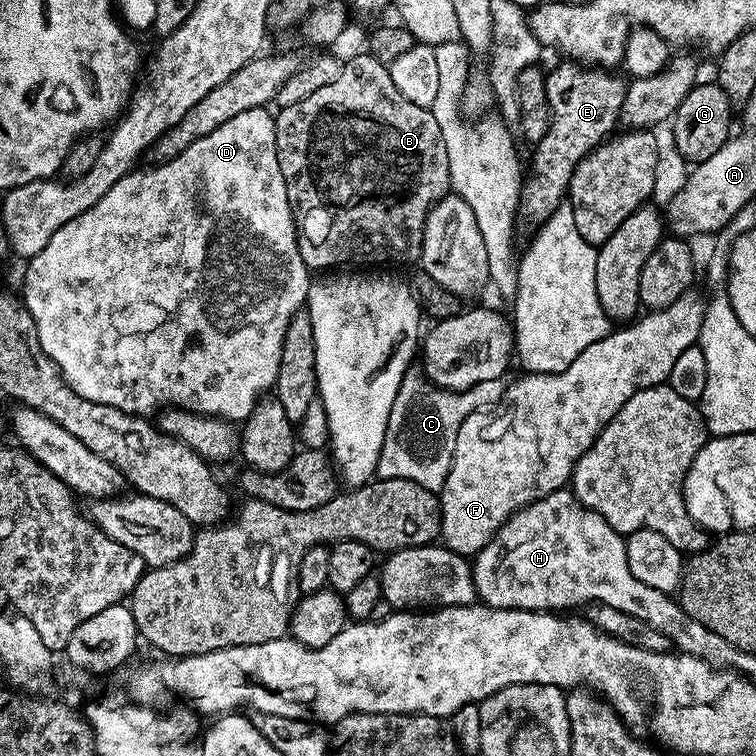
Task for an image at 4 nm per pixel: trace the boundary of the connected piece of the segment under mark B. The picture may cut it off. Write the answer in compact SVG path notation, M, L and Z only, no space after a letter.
M362 54L362 56L356 56L349 64L345 63L340 69L338 78L334 78L334 82L328 83L326 86L322 86L322 90L314 90L314 94L310 94L310 98L302 98L302 102L294 102L294 106L286 106L280 108L275 113L276 117L276 149L278 150L278 166L282 170L282 178L286 182L286 194L288 195L288 201L292 207L292 217L296 223L296 241L300 247L300 253L302 258L306 262L306 266L310 270L316 270L316 268L328 268L324 270L332 270L335 264L344 264L340 266L360 266L356 264L384 264L387 260L412 260L415 261L420 254L420 247L422 246L422 238L424 237L424 227L426 226L426 218L428 217L428 211L443 198L443 196L449 195L450 192L450 162L446 158L446 142L442 142L442 130L438 130L438 122L434 118L431 108L423 108L422 106L414 106L414 102L409 102L398 91L398 86L394 86L394 78L390 78L388 73L388 65L383 64L380 61L376 61L375 58L369 54Z

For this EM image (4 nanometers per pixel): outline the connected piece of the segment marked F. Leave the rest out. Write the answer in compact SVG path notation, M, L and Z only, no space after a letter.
M696 290L686 291L678 302L670 302L668 308L645 311L627 326L617 327L620 328L617 332L616 329L609 331L598 342L586 346L586 350L582 350L582 354L578 354L564 372L521 375L521 380L514 381L505 390L504 396L502 392L495 407L470 414L458 430L452 465L444 485L438 489L439 539L443 547L465 558L475 557L492 541L492 536L516 509L533 504L546 494L561 491L571 481L580 456L586 454L586 450L590 450L592 443L600 437L604 425L616 417L618 410L630 402L635 392L665 383L682 350L693 347L699 341L705 303L705 297L700 297Z

